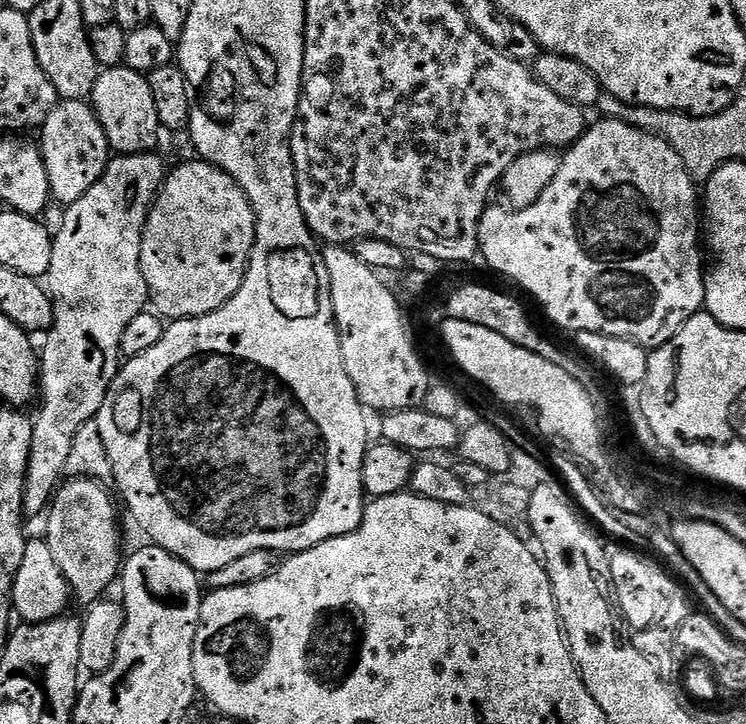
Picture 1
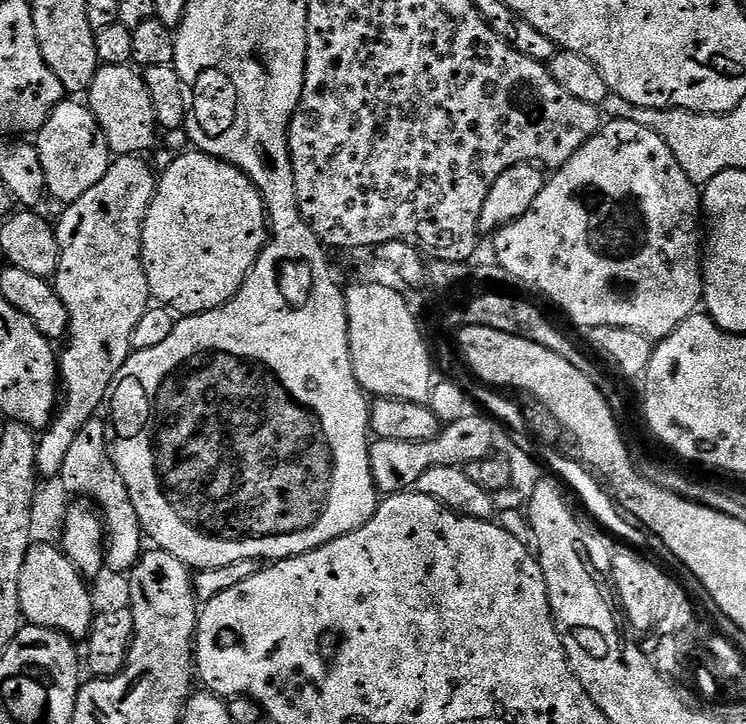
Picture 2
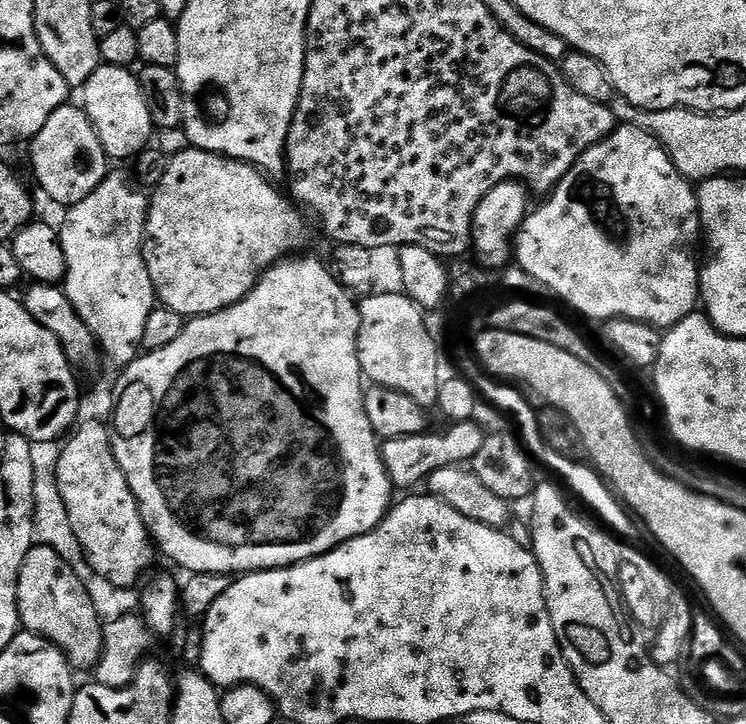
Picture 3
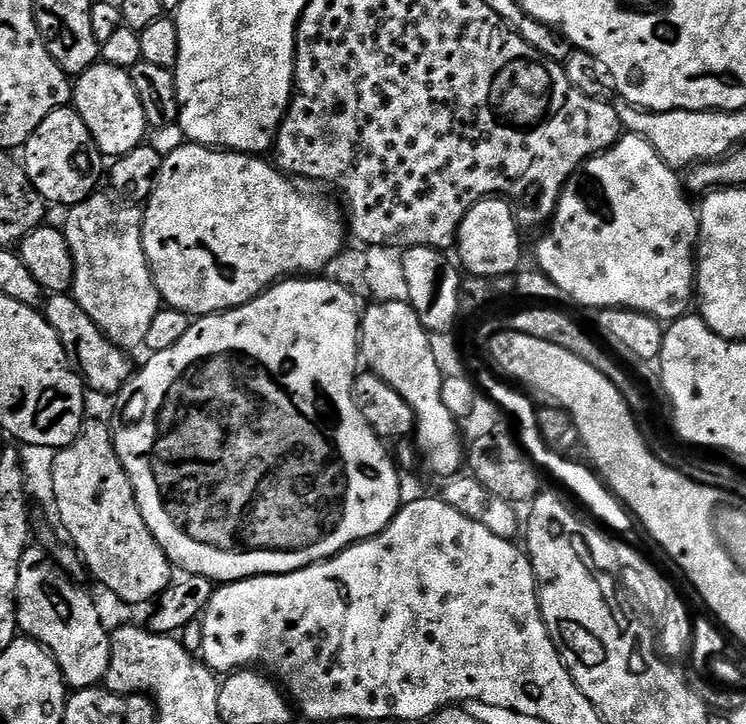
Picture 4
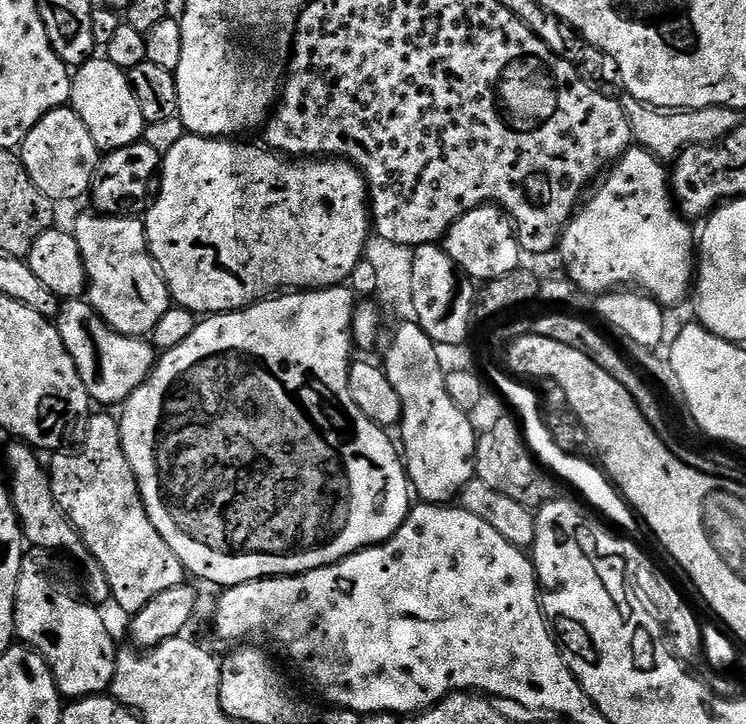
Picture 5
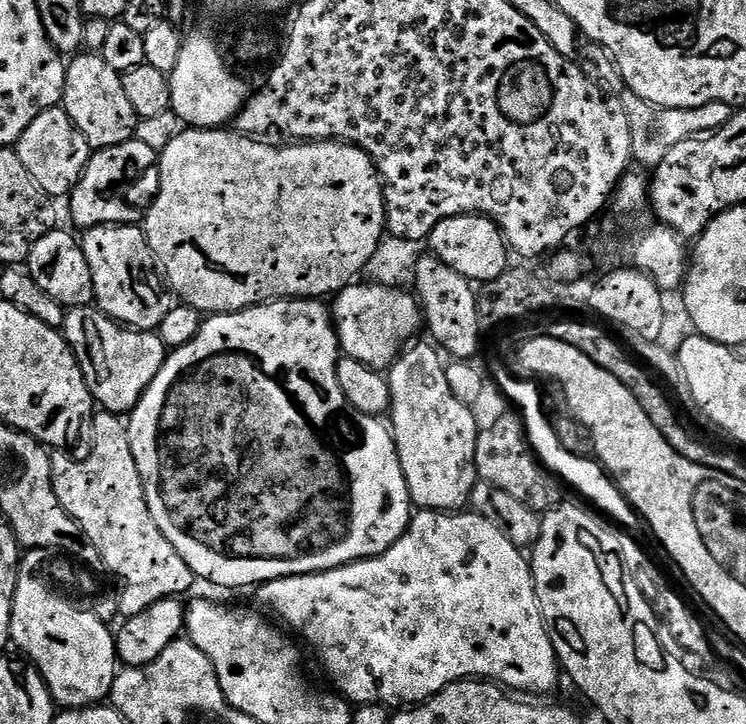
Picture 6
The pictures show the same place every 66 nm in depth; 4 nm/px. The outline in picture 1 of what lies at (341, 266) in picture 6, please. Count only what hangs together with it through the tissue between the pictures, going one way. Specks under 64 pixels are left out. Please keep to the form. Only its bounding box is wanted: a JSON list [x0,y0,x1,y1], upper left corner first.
[140,158,256,322]

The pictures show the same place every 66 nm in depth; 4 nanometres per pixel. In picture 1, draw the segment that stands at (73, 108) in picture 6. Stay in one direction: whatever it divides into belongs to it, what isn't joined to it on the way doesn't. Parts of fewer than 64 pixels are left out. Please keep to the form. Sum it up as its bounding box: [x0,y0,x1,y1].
[90,66,162,156]

